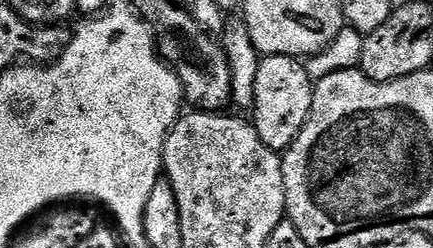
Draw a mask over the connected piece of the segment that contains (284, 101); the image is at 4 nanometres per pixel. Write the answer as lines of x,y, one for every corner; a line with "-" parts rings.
269,57
260,61
254,82
254,124
266,147
283,151
298,139
307,123
312,106
314,82
308,74
307,64
295,57

